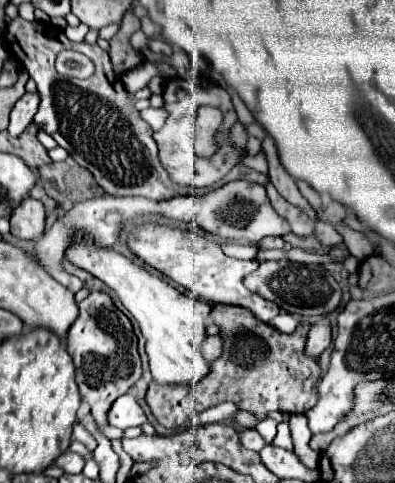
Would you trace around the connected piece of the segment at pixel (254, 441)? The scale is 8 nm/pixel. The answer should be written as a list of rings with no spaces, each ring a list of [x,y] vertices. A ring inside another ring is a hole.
[[[244,429],[240,431],[240,443],[246,447],[246,449],[262,449],[264,447],[264,441],[262,437],[258,435],[256,429]]]

